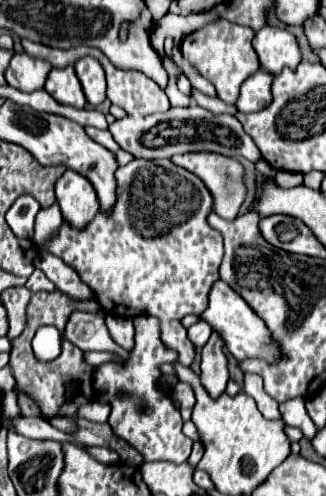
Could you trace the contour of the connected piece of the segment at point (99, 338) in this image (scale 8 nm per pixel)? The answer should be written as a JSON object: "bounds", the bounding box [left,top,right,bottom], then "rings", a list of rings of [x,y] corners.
{"bounds":[63,311,121,353],"rings":[[[103,311],[71,313],[63,337],[69,339],[73,345],[77,345],[81,351],[115,351],[115,353],[119,353],[121,347],[111,339],[107,325],[105,325],[105,315],[107,313],[103,313]]]}

